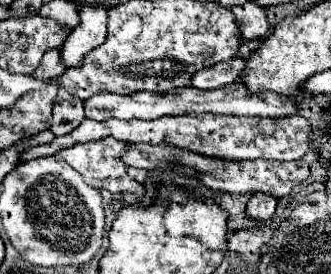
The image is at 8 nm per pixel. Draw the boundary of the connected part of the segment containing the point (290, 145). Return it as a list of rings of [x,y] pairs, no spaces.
[[[183,114],[183,116],[163,116],[157,120],[103,120],[95,122],[85,118],[75,132],[67,136],[57,136],[49,144],[33,146],[23,152],[21,160],[33,160],[39,156],[53,156],[63,148],[71,148],[79,142],[93,142],[99,138],[113,136],[123,142],[147,142],[147,144],[171,144],[177,148],[191,150],[203,156],[217,156],[229,160],[299,160],[309,150],[309,122],[295,114],[283,120],[259,118],[259,116],[221,116],[221,114]]]

